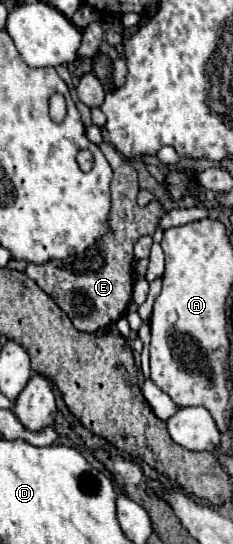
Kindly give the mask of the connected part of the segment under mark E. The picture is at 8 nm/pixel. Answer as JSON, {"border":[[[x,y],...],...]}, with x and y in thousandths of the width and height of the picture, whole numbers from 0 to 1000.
{"border":[[[433,263],[425,274],[485,311],[476,388],[459,399],[468,425],[322,472],[288,472],[270,480],[236,476],[193,487],[124,483],[107,494],[116,509],[142,513],[296,579],[322,601],[373,612],[476,597],[536,575],[571,535],[571,450],[597,436],[657,432],[674,421],[674,369],[631,381],[588,377],[588,314],[476,263]]]}

